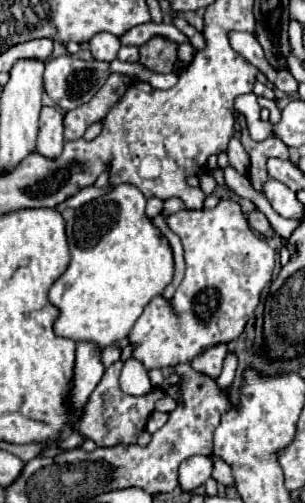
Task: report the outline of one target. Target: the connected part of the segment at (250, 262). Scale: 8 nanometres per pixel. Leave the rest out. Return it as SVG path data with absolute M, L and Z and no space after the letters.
M219 201L215 209L181 209L173 215L167 215L165 223L173 233L179 235L183 243L187 269L175 295L169 301L163 295L153 297L129 333L129 343L133 345L131 357L141 361L147 371L191 363L195 357L199 357L199 353L203 353L203 349L237 339L259 305L261 291L271 281L275 267L275 251L251 231L239 203L235 201Z

